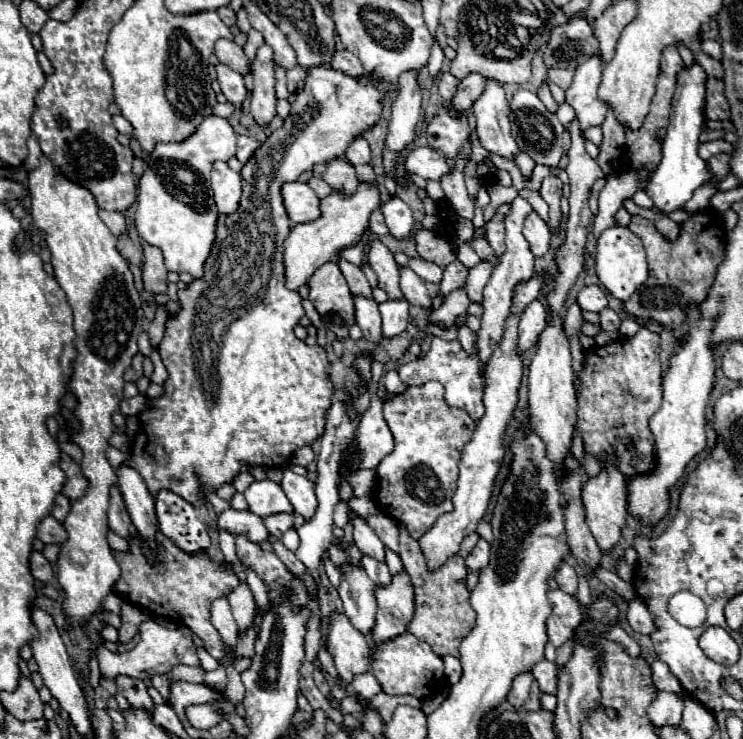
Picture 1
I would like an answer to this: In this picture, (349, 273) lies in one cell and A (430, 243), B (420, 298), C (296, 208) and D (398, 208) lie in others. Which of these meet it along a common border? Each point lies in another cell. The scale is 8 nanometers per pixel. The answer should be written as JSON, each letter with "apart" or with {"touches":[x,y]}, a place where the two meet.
{"A":"apart","B":"apart","C":"apart","D":"apart"}

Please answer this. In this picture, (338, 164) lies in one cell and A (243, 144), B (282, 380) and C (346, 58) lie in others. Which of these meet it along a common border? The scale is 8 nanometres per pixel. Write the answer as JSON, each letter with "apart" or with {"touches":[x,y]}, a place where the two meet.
{"A":"apart","B":{"touches":[335,158]},"C":"apart"}

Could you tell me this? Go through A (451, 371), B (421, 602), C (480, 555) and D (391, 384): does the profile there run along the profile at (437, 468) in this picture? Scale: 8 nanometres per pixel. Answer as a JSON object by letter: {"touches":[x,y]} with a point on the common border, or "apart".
{"A":{"touches":[444,397]},"B":{"touches":[410,533]},"C":"apart","D":{"touches":[400,392]}}

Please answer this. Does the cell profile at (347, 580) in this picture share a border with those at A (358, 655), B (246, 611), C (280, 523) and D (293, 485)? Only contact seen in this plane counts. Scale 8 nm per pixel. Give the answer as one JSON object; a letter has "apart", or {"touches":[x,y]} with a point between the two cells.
{"A":{"touches":[354,625]},"B":"apart","C":"apart","D":"apart"}

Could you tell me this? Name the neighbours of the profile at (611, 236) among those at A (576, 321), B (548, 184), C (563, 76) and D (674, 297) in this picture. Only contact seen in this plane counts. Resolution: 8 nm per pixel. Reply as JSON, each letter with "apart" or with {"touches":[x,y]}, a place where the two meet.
{"A":"apart","B":"apart","C":"apart","D":{"touches":[645,259]}}

